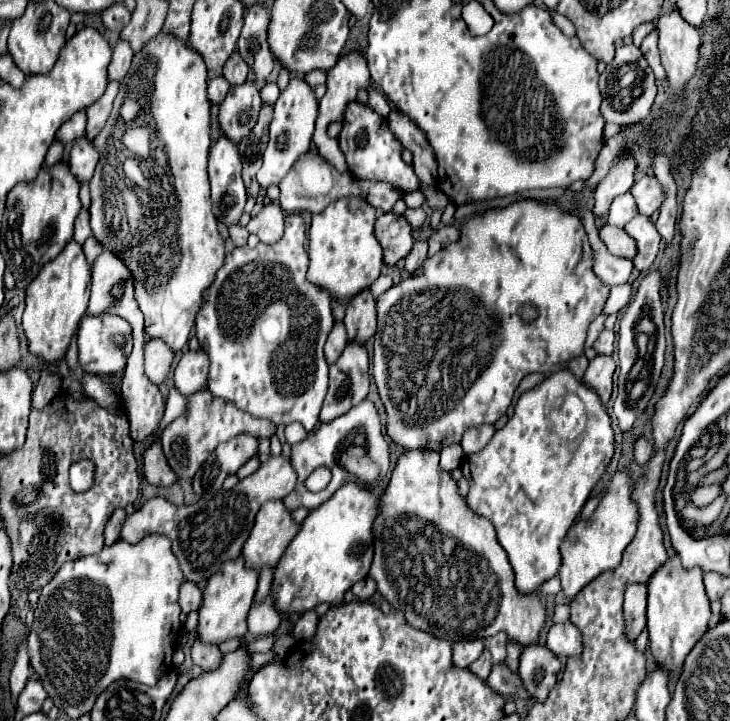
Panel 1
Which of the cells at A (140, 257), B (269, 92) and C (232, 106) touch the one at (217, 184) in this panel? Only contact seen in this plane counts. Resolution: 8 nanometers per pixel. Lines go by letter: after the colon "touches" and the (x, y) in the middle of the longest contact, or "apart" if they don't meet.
A: touches (208, 184)
B: apart
C: touches (229, 137)

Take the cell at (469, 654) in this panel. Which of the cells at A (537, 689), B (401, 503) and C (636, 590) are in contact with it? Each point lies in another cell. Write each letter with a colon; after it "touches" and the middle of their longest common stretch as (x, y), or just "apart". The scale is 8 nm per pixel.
A: apart
B: touches (467, 640)
C: apart

